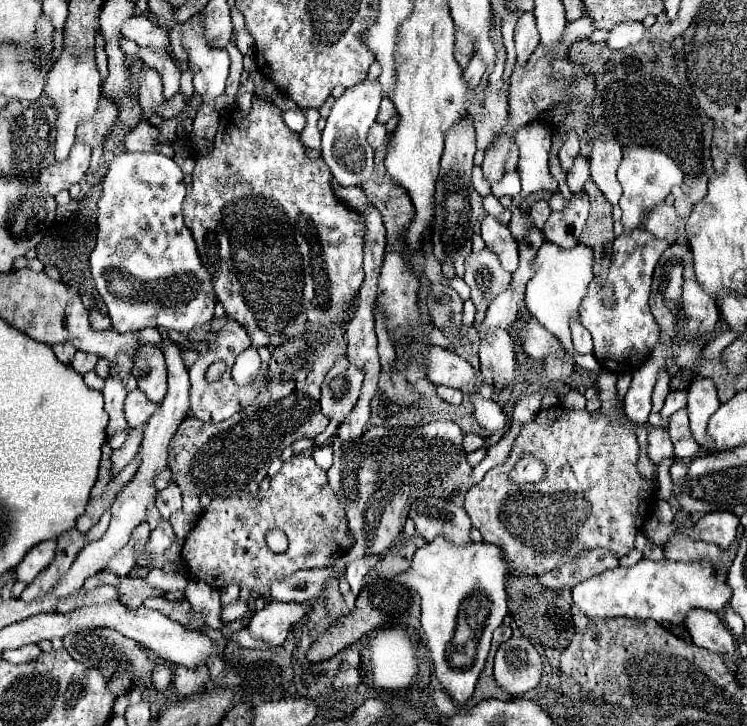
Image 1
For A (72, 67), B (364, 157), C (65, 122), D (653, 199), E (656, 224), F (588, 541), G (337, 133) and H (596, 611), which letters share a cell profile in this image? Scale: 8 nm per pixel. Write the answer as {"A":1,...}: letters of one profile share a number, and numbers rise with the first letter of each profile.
{"A":1,"B":2,"C":1,"D":3,"E":4,"F":5,"G":2,"H":6}

